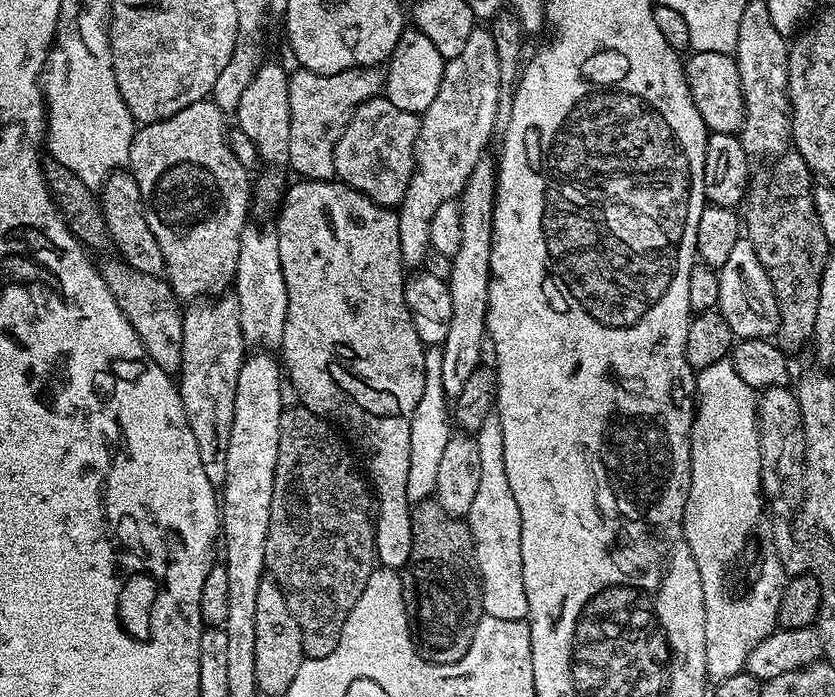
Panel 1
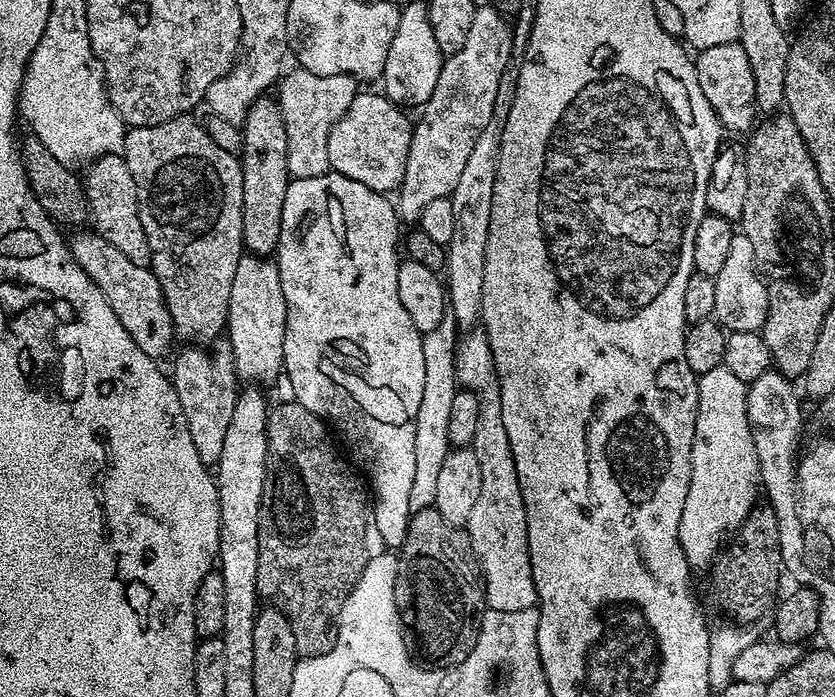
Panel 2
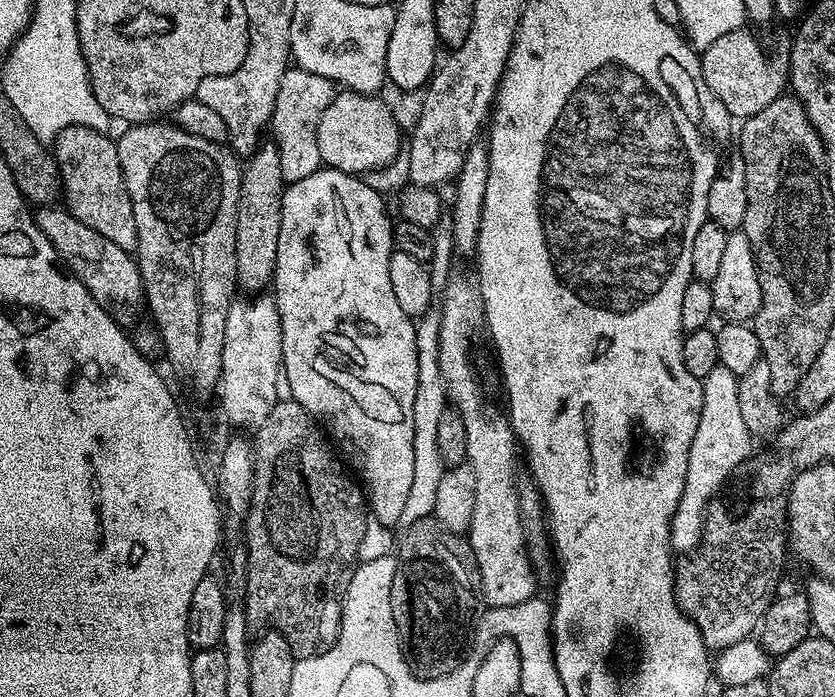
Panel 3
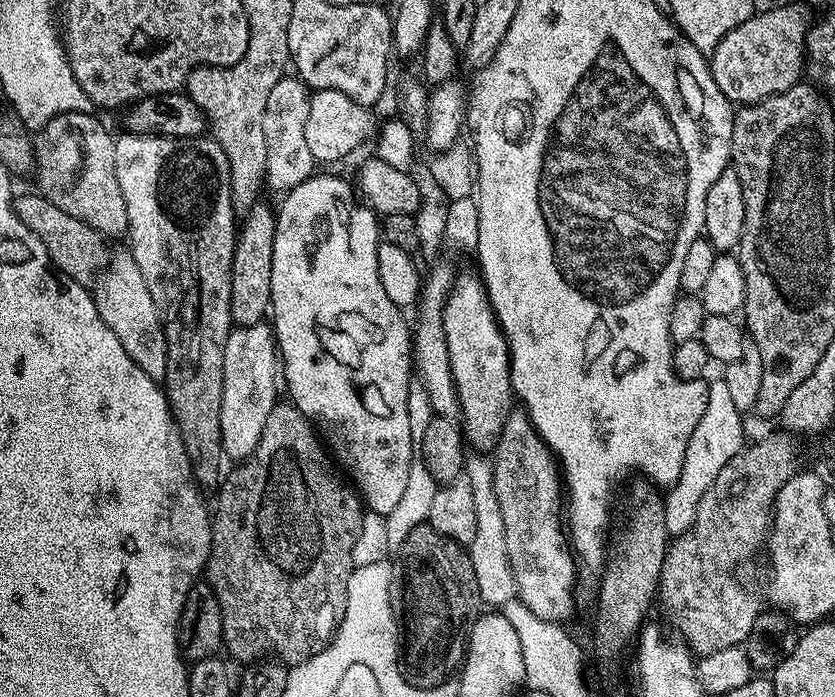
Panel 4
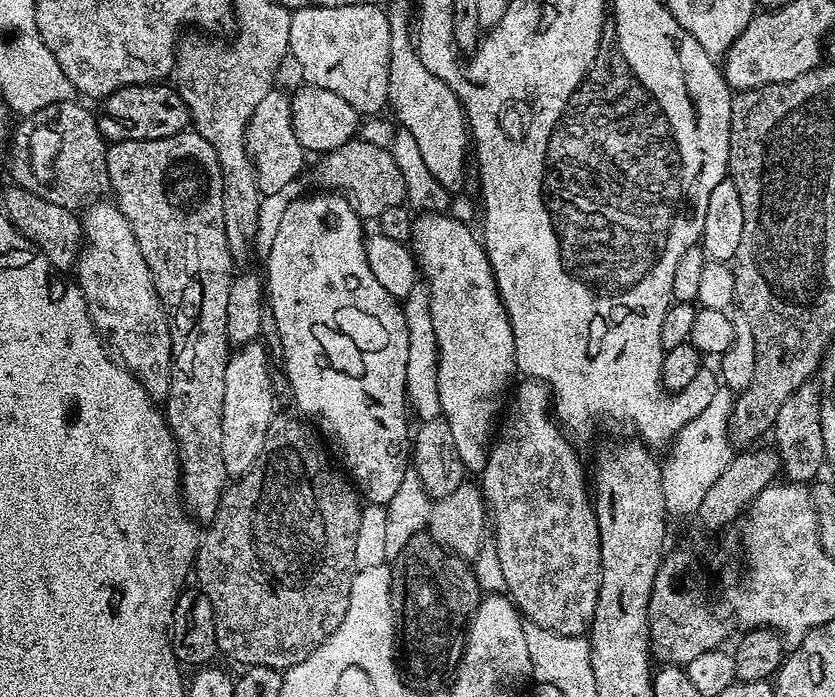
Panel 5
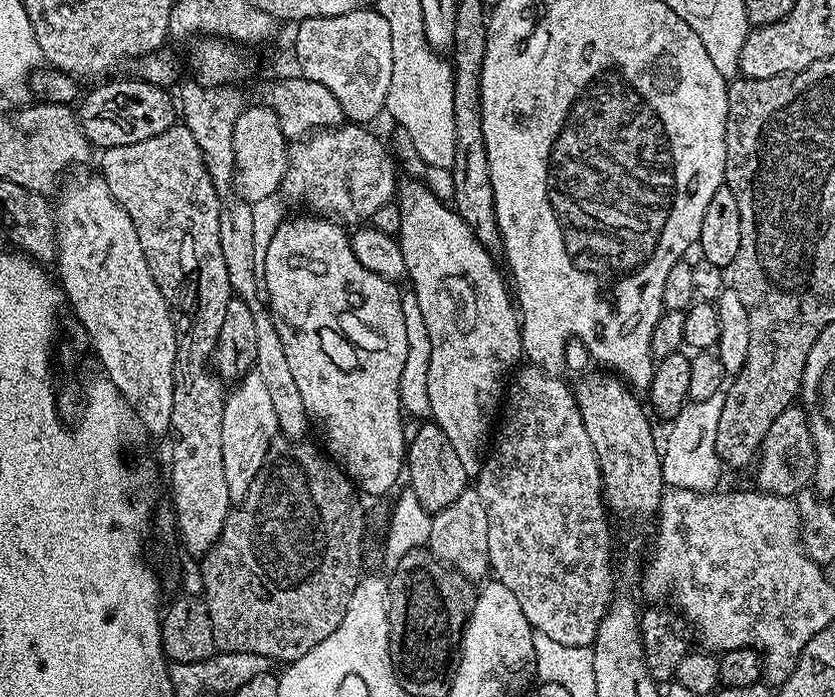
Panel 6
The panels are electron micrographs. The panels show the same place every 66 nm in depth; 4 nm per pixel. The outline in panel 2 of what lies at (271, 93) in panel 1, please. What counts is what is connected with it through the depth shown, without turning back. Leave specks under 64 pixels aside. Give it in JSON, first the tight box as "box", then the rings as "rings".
{"box":[240,94,289,257],"rings":[[[265,94],[255,100],[246,114],[242,131],[244,151],[240,160],[242,174],[242,238],[244,247],[253,256],[271,257],[282,234],[282,202],[286,202],[289,175],[286,162],[286,122],[282,122],[282,110],[271,95]]]}

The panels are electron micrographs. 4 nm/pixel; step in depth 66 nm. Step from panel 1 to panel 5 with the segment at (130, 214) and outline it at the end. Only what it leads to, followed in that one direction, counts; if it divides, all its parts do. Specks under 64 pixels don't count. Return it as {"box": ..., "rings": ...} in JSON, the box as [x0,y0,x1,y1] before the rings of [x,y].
{"box":[7,99,110,210],"rings":[[[75,99],[63,100],[27,113],[21,119],[24,121],[11,129],[7,147],[8,172],[15,187],[30,190],[30,194],[38,194],[54,206],[80,210],[97,198],[107,197],[110,185],[106,170],[108,144],[99,132],[97,117],[76,103]]]}

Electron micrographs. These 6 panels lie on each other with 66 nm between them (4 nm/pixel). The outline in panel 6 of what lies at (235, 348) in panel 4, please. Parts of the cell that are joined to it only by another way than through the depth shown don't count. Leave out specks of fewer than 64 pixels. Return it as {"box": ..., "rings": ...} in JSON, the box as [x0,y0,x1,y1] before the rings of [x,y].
{"box":[218,371,280,502],"rings":[[[250,371],[235,385],[228,401],[219,409],[220,428],[218,438],[222,442],[222,466],[226,469],[226,490],[230,490],[233,502],[239,502],[248,495],[250,482],[262,470],[266,454],[273,440],[277,439],[280,427],[278,417],[274,415],[274,406],[270,394],[262,383],[262,374]]]}

